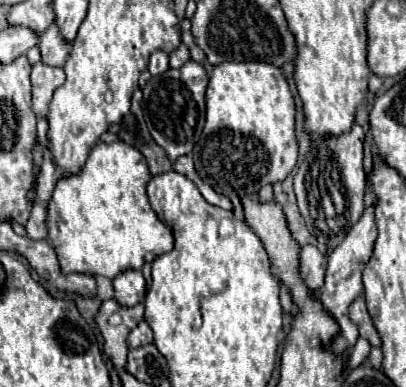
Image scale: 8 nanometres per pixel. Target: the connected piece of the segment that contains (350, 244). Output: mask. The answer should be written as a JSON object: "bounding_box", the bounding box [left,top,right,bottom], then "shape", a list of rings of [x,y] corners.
{"bounding_box":[320,202,376,354],"shape":[[[376,202],[368,204],[362,218],[352,226],[352,230],[348,232],[348,236],[344,238],[342,244],[338,244],[332,254],[328,256],[328,268],[326,268],[326,282],[324,286],[320,288],[320,300],[324,304],[324,308],[336,318],[336,322],[340,324],[340,336],[332,342],[332,350],[336,354],[340,352],[346,352],[354,346],[356,338],[358,338],[358,330],[356,326],[350,322],[348,318],[348,306],[352,304],[352,300],[362,292],[362,270],[366,266],[366,262],[370,260],[372,256],[372,244],[376,242],[376,222],[374,222],[374,208],[376,208]]]}

